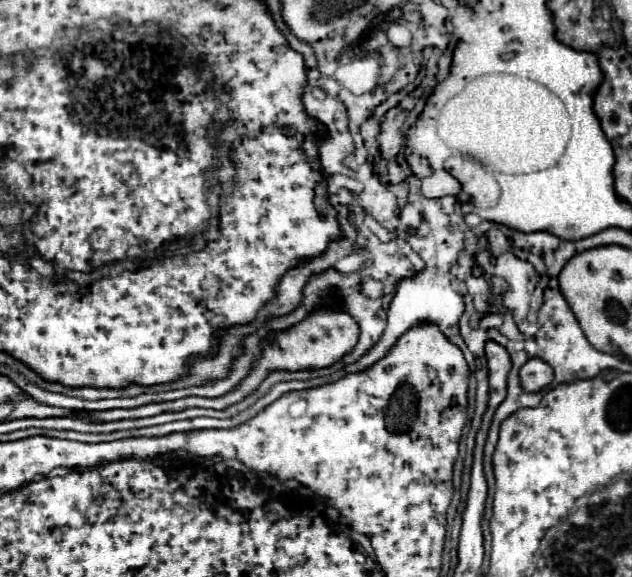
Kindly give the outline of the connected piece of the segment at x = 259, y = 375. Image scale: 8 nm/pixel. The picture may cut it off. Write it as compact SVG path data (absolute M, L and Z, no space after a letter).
M324 309L324 311L316 311L312 315L308 315L302 323L298 323L296 327L278 333L278 339L270 345L264 347L264 355L262 359L254 365L254 369L250 371L250 375L240 383L240 387L236 387L234 391L216 397L216 399L202 399L202 397L186 397L186 399L178 399L178 401L168 401L168 403L152 403L152 405L144 405L144 407L136 407L136 409L112 409L112 411L100 411L98 413L98 421L120 421L120 419L136 419L136 417L152 417L158 413L166 413L166 411L184 411L190 407L208 407L208 409L226 409L242 399L246 399L250 393L254 393L260 383L272 373L272 371L306 371L306 369L324 369L334 365L336 361L340 361L348 351L352 351L352 347L358 343L358 323L344 311L340 309Z

